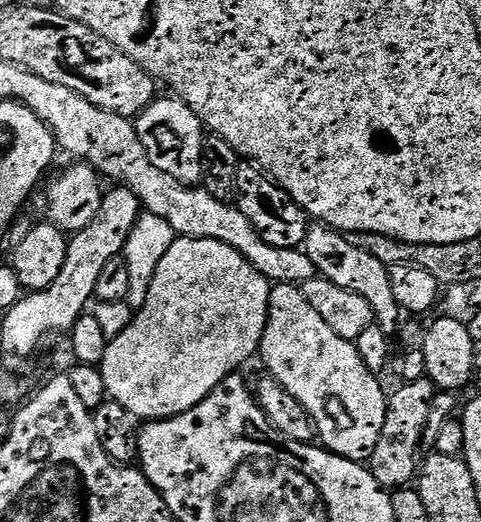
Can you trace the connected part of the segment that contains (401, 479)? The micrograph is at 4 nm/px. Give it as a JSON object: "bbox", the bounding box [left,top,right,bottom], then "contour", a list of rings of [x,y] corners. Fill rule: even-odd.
{"bbox":[368,377,436,492],"contour":[[[424,377],[415,382],[402,382],[395,394],[389,395],[384,416],[384,428],[380,428],[380,440],[376,440],[376,448],[370,453],[368,469],[372,476],[387,492],[406,487],[415,481],[420,470],[420,457],[423,453],[421,436],[428,421],[432,400],[436,387],[429,378]]]}

